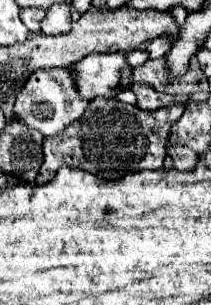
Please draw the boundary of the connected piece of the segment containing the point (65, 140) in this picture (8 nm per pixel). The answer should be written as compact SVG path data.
M93 99L79 121L73 121L63 133L57 133L55 137L45 137L45 161L35 183L51 181L63 165L81 167L103 179L119 179L129 171L157 171L163 167L163 159L167 155L167 133L171 125L183 115L183 109L185 105L169 105L157 111L143 111L117 99Z

